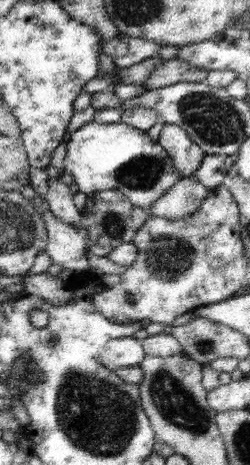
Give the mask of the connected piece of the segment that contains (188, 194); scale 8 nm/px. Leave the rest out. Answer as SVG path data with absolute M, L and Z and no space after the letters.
M194 176L182 177L152 203L148 209L149 217L180 219L194 214L208 193L209 190Z

